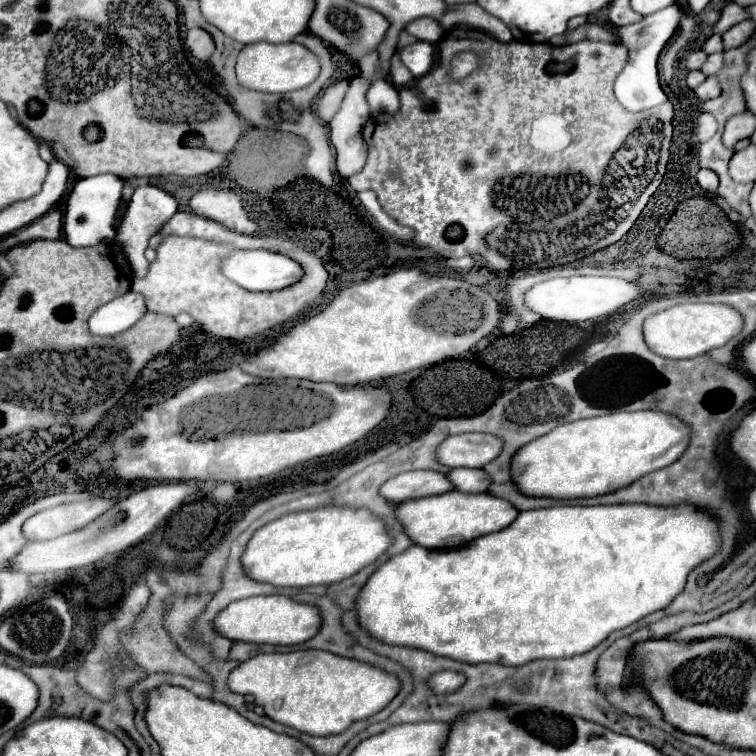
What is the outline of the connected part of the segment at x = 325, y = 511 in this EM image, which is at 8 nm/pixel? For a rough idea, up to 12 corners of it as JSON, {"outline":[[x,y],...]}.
{"outline":[[366,509],[260,527],[240,561],[274,587],[332,585],[392,539]]}

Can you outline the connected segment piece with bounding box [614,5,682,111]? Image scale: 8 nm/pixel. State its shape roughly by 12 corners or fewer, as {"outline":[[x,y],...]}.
{"outline":[[676,5],[618,27],[628,81],[616,99],[628,111],[666,101],[656,61],[678,29]]}

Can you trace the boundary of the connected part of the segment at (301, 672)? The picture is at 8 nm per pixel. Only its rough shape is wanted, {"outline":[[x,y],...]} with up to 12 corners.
{"outline":[[308,649],[250,657],[228,687],[276,723],[334,735],[396,697],[374,665]]}

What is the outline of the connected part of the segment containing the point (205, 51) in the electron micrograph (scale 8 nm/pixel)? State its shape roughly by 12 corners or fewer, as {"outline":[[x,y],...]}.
{"outline":[[204,29],[186,31],[184,47],[192,59],[206,61],[214,41]]}

